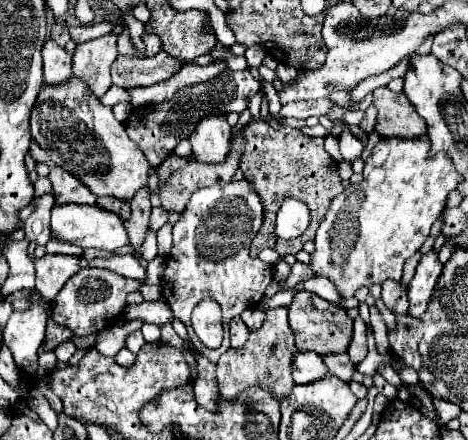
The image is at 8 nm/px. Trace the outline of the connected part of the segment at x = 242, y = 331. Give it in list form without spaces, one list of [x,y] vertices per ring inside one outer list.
[[[235,317],[229,325],[229,333],[231,333],[231,347],[243,347],[247,337],[249,337],[249,329],[247,325],[241,321],[241,317]]]

